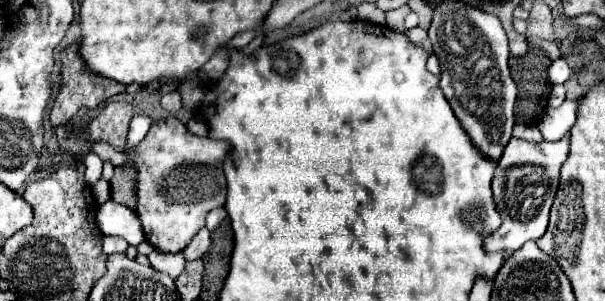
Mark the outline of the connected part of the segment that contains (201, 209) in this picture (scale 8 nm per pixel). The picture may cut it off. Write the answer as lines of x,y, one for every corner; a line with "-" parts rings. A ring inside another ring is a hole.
166,118
152,124
146,138
134,146
126,148
126,164
136,170
136,214
142,222
146,242
152,244
160,252
182,252
192,236
204,228
206,214
212,208
224,206
226,202
226,178
222,172
222,162
228,152
228,142
212,140
212,138
198,138
194,136
178,118

